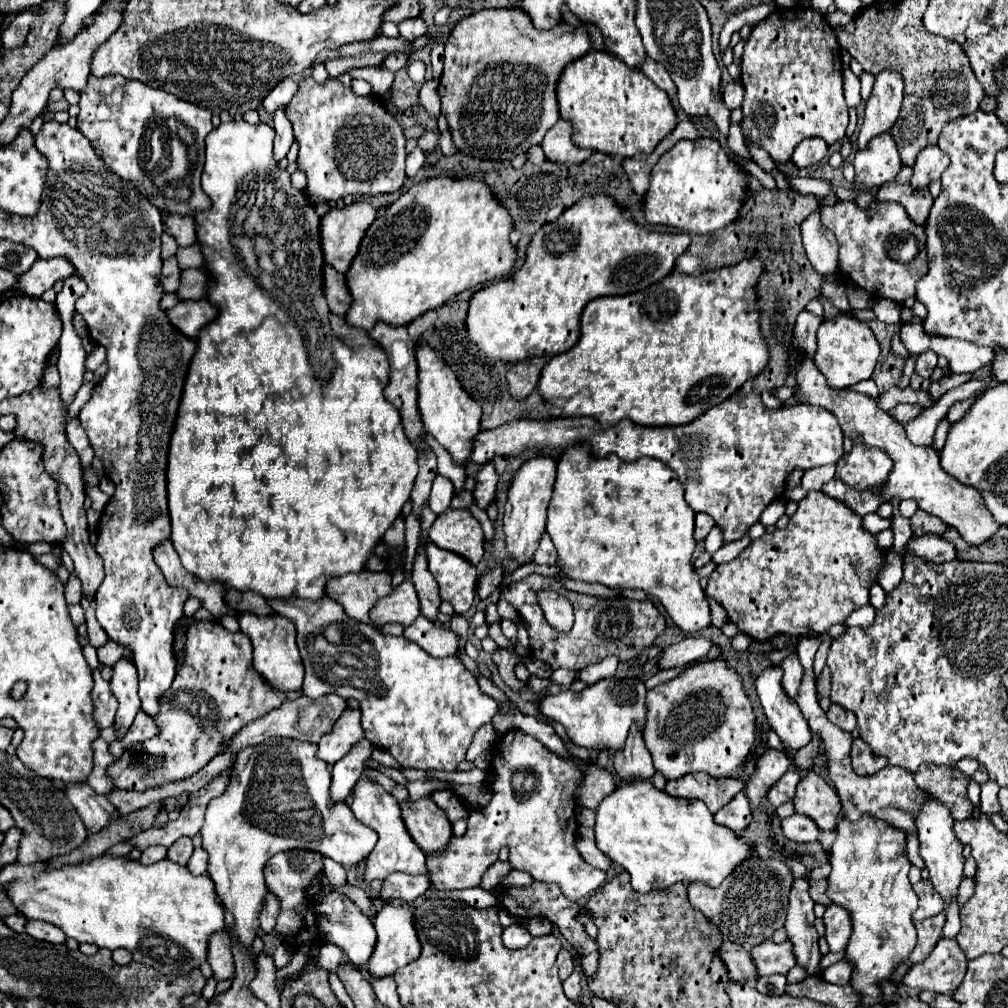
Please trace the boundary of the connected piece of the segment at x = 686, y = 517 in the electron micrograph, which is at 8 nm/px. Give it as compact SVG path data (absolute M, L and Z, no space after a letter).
M570 446L558 460L546 532L558 550L558 566L568 578L598 582L610 588L644 590L660 598L682 630L698 632L710 626L710 608L692 566L696 546L692 536L694 514L696 512L684 500L684 488L678 476L660 460L638 458L634 462L624 462L614 454L594 458L586 446Z

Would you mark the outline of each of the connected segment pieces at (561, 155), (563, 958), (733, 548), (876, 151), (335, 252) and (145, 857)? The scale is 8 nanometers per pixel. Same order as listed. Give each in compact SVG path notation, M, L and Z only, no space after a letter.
M558 120L554 128L550 128L542 140L542 150L550 162L560 162L560 164L580 164L584 162L592 150L582 150L572 144L572 128L570 122Z
M562 948L560 954L558 954L556 964L558 964L558 970L560 970L560 980L566 980L572 974L572 968L574 968L574 960L572 960L570 950Z
M744 536L742 540L736 540L736 542L730 542L730 544L724 544L718 552L714 552L712 554L712 560L716 562L716 564L722 564L722 562L730 562L730 560L734 560L746 546L750 544L750 538L748 536Z
M890 134L876 136L864 150L858 150L854 158L854 168L856 168L854 178L856 194L862 194L870 188L880 188L882 184L894 180L898 170L902 168L902 162L892 136Z
M356 202L346 208L330 208L320 220L324 262L344 274L352 264L358 244L374 218L376 208L368 202Z
M150 846L150 848L146 848L146 850L142 852L140 862L142 862L142 864L154 864L154 862L158 862L158 860L164 860L164 858L166 858L166 850L168 850L168 848L164 848L164 846Z

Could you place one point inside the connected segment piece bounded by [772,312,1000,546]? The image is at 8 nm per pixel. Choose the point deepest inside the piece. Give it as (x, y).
(917, 474)

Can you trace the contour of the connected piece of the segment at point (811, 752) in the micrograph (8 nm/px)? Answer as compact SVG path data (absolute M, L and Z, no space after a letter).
M812 732L812 740L810 744L806 744L806 748L800 748L796 754L794 754L794 760L796 760L796 766L800 766L800 774L806 774L810 768L812 768L812 760L816 758L818 754L818 746L822 744L822 738L818 736L818 732Z

